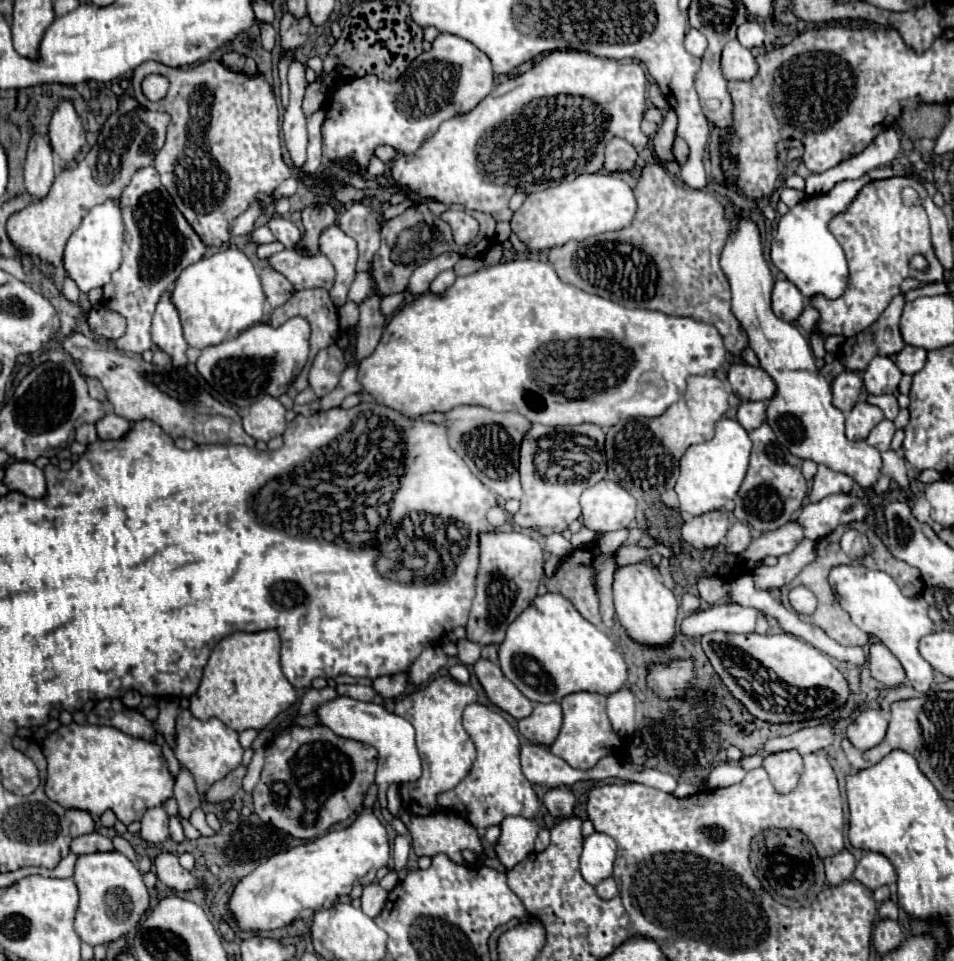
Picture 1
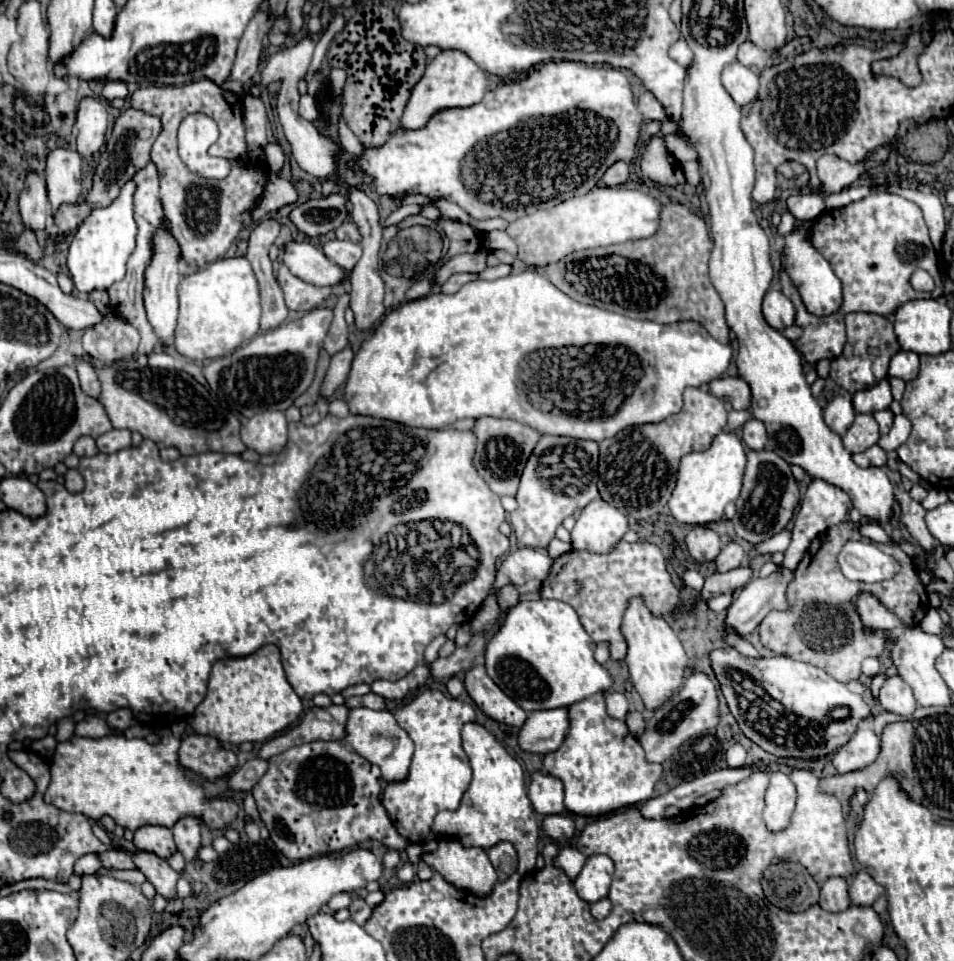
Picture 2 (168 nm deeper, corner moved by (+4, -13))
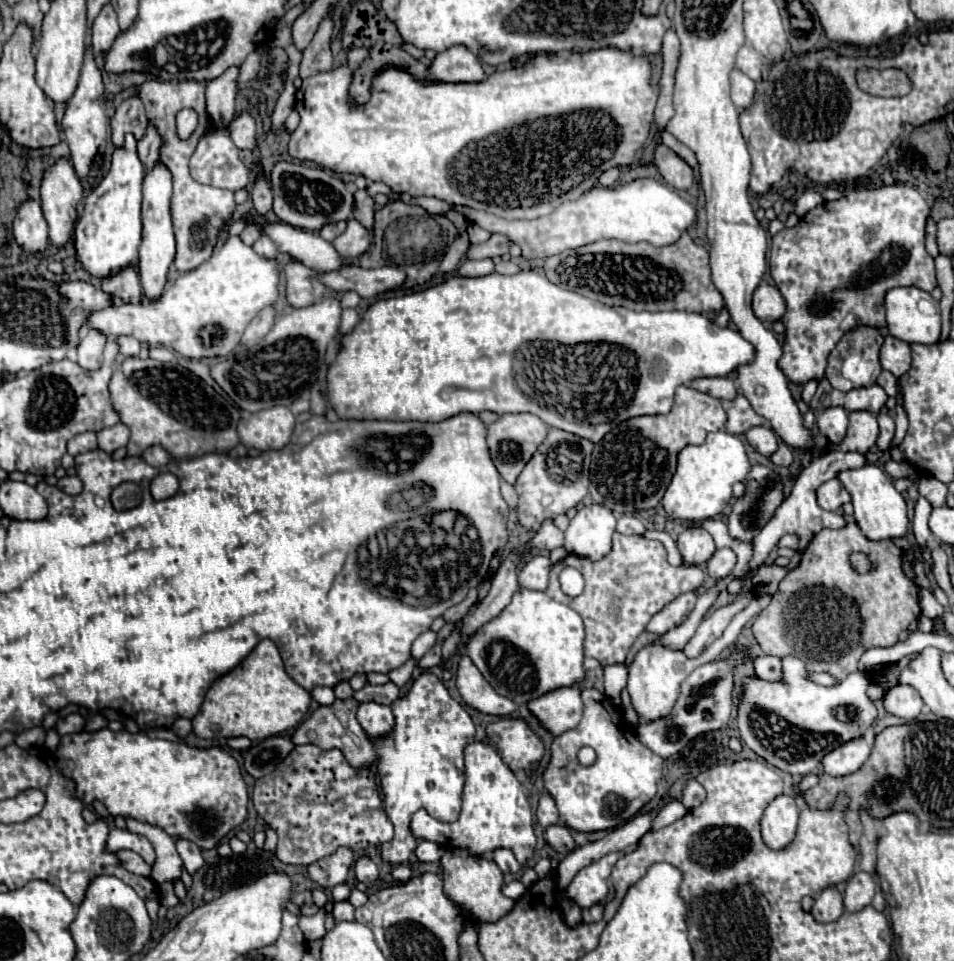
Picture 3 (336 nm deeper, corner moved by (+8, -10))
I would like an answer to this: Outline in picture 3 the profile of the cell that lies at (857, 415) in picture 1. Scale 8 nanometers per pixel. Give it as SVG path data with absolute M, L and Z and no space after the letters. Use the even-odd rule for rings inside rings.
M852 412L846 438L840 442L842 452L868 452L878 438L878 422L870 412Z

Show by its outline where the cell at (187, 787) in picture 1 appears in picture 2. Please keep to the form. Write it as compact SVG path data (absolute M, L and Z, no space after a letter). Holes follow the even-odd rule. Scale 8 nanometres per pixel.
M184 817L172 827L172 833L174 833L176 847L184 855L184 859L188 863L196 861L198 849L200 849L200 825L198 825L198 821L194 817Z

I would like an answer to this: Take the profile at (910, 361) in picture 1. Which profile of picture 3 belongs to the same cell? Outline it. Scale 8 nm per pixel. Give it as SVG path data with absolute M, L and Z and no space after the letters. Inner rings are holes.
M888 334L882 344L882 350L880 350L882 368L892 372L896 378L900 378L902 374L906 374L910 370L910 362L912 362L910 344Z

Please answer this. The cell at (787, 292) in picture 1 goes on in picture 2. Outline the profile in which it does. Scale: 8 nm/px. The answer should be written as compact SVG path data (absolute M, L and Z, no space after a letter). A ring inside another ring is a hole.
M770 289L764 295L764 303L762 303L762 315L766 319L766 323L778 331L794 325L794 305L792 301L782 295L780 291Z

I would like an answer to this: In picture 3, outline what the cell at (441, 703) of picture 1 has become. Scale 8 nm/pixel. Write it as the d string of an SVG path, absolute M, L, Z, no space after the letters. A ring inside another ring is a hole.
M422 672L410 692L404 698L398 698L392 704L392 712L396 716L396 726L392 730L392 734L386 740L376 740L376 752L380 756L378 760L378 774L380 774L380 786L384 792L384 810L388 814L388 818L392 816L392 824L394 824L394 838L388 846L382 844L380 852L382 852L382 860L396 866L408 860L408 856L414 852L416 848L416 836L410 830L410 820L412 816L424 808L432 818L440 820L440 822L454 822L460 814L460 796L462 796L462 786L464 786L464 756L462 750L468 742L474 740L474 722L470 718L470 714L448 694L448 690L444 688L444 684L430 672Z

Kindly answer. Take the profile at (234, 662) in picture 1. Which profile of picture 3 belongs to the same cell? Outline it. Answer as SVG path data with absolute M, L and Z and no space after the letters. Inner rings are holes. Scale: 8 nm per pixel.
M262 640L236 668L214 680L198 714L192 718L194 734L206 740L244 736L264 740L296 728L310 706L310 692L298 686L286 672L280 652L272 640Z

